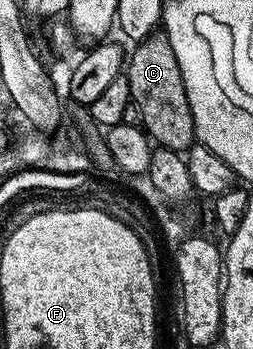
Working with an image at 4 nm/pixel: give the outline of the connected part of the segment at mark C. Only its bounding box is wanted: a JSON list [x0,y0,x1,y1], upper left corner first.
[125,31,196,151]

